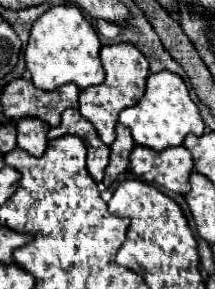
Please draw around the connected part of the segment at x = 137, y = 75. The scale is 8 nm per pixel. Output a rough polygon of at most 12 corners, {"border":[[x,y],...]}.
{"border":[[105,45],[107,77],[79,93],[79,113],[115,141],[119,111],[145,93],[149,63],[135,45]]}

